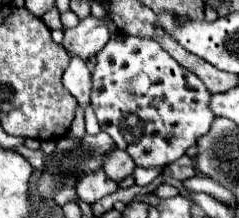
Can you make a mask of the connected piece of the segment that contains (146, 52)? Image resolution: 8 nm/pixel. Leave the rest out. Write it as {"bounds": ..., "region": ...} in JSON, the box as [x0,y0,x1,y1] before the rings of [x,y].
{"bounds":[91,36,215,168],"region":[[[117,36],[97,54],[93,72],[93,94],[91,104],[95,108],[99,126],[107,132],[117,148],[125,150],[133,162],[141,168],[163,168],[185,154],[199,136],[207,134],[215,114],[209,110],[209,90],[205,84],[177,60],[173,60],[155,40],[137,36]]]}

